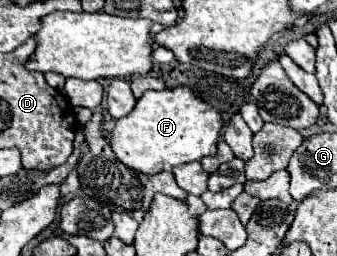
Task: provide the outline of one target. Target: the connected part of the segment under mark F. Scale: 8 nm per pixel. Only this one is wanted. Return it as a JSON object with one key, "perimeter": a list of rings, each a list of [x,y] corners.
{"perimeter":[[[173,88],[161,92],[147,90],[137,100],[135,108],[115,122],[115,128],[109,132],[107,140],[121,164],[153,176],[161,170],[171,170],[173,166],[215,154],[221,128],[221,114],[197,98],[189,88]]]}

